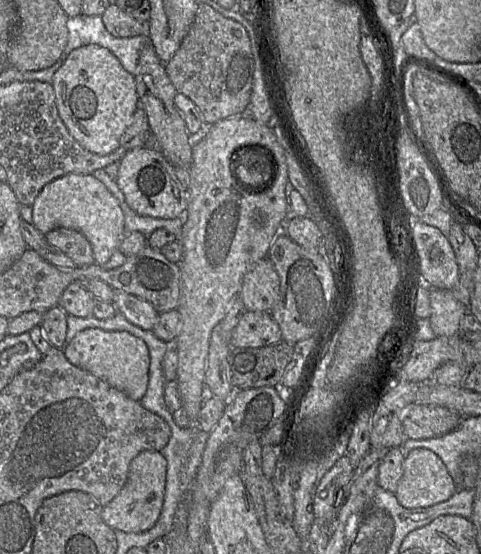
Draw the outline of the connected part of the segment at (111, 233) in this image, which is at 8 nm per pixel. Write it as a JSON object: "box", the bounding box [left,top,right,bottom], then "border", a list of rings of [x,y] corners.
{"box":[32,173,125,265],"border":[[[69,173],[46,184],[32,204],[32,224],[42,234],[56,228],[70,228],[82,233],[91,244],[94,262],[98,265],[107,263],[125,232],[124,214],[117,198],[93,174]]]}

